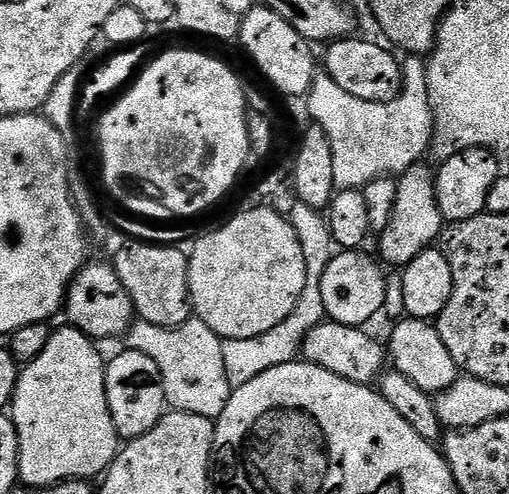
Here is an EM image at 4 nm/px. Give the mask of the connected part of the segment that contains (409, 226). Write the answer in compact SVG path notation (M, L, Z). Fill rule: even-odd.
M424 163L410 166L406 172L399 174L396 182L398 199L394 199L394 211L390 223L378 235L380 241L379 258L387 265L402 269L414 260L422 251L433 248L445 228L446 222L440 214L436 198L436 173L428 170Z

